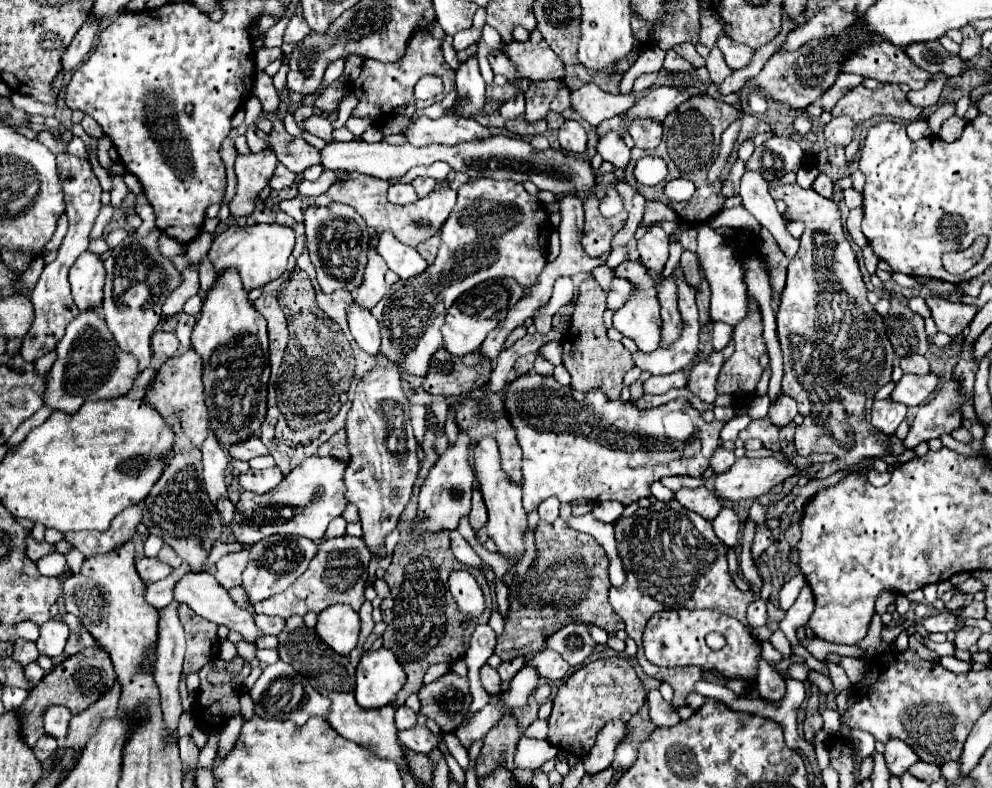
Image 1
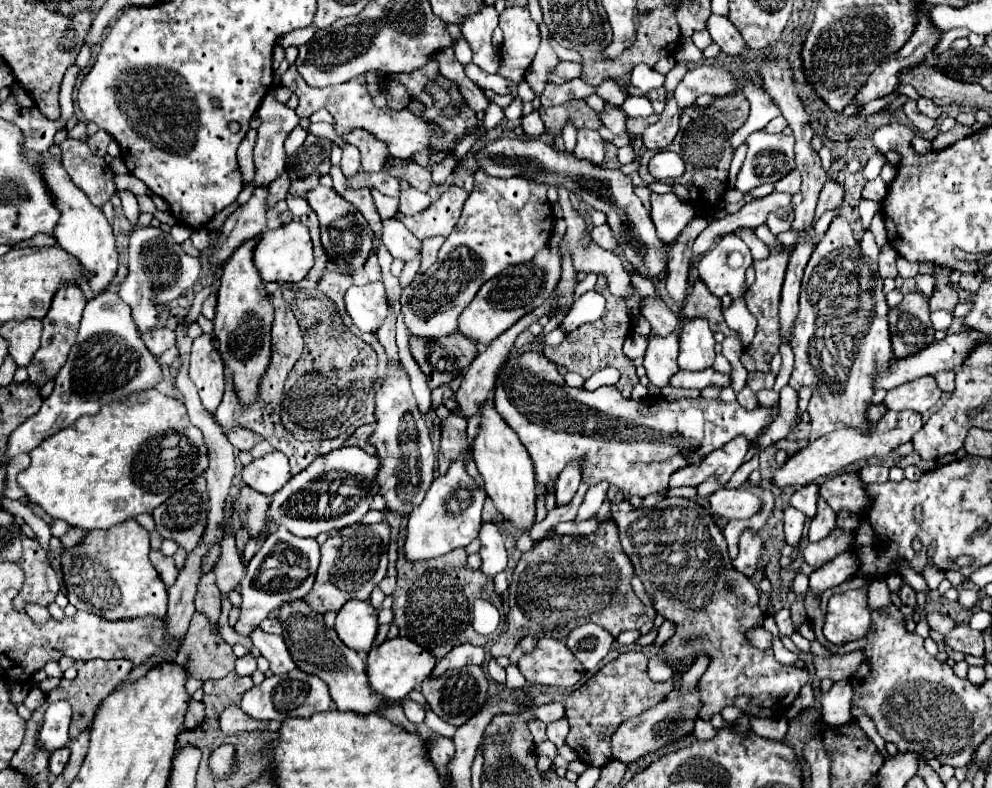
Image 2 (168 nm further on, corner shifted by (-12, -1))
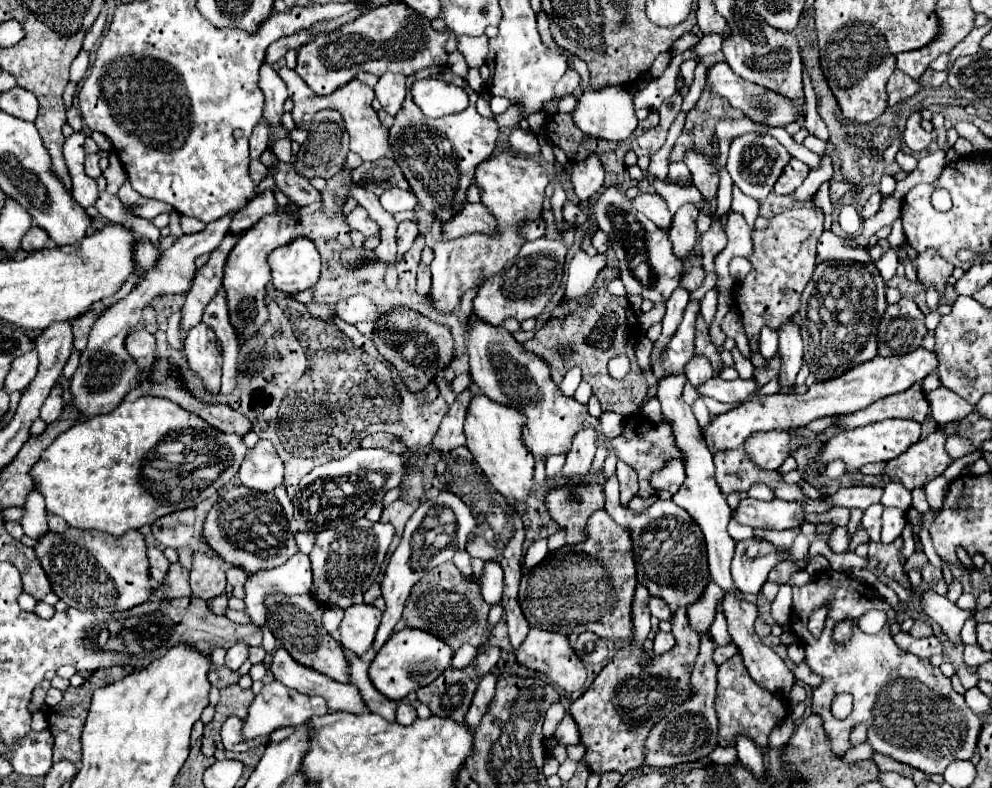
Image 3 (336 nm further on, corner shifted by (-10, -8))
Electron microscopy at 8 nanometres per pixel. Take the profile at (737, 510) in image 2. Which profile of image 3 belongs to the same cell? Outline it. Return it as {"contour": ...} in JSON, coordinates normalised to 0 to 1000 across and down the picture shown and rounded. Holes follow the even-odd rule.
{"contour":[[[752,632],[744,640],[740,657],[746,665],[754,665],[758,670],[776,670],[776,673],[794,673],[794,670],[806,670],[810,665],[810,645],[804,637],[794,635],[776,635],[766,637]]]}

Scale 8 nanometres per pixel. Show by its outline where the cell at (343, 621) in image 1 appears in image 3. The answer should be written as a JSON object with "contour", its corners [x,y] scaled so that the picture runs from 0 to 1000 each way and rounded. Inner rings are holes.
{"contour":[[[357,766],[349,772],[347,787],[343,792],[343,817],[365,832],[377,815],[379,797],[383,792],[385,777],[373,766]]]}

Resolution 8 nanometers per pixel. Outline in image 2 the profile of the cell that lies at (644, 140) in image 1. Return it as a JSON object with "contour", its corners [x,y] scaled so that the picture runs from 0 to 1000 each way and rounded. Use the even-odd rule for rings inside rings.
{"contour":[[[673,126],[671,138],[665,146],[665,154],[649,164],[649,169],[647,169],[649,187],[657,189],[657,192],[671,189],[683,169],[683,148],[685,148],[685,138],[683,138],[681,128]]]}

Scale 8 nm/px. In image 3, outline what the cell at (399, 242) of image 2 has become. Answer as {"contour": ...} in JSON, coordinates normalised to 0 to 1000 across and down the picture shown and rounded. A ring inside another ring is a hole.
{"contour":[[[359,261],[355,269],[351,269],[347,274],[347,279],[353,287],[353,292],[359,292],[359,294],[363,294],[367,299],[377,299],[377,297],[383,294],[381,284],[377,279],[373,279],[371,269],[365,261]]]}

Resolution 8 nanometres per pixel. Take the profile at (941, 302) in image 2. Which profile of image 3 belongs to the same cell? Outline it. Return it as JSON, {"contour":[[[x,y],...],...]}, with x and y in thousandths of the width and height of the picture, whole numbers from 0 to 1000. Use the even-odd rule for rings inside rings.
{"contour":[[[927,320],[923,335],[925,335],[925,355],[929,358],[929,363],[931,365],[944,363],[944,368],[950,373],[954,363],[954,353],[960,348],[962,338],[950,330],[946,320]]]}

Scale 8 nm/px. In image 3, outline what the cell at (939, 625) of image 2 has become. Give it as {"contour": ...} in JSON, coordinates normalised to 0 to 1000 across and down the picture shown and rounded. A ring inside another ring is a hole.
{"contour":[[[921,787],[921,794],[917,797],[915,805],[921,810],[931,810],[931,807],[940,807],[940,797],[929,787]]]}

